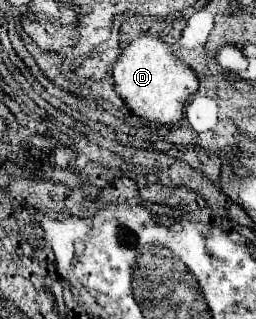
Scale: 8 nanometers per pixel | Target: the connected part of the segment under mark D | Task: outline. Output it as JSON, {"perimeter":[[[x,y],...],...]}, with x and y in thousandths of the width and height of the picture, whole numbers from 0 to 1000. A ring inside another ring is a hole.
{"perimeter":[[[613,113],[527,119],[457,182],[449,219],[449,282],[527,364],[566,376],[574,389],[699,395],[715,382],[715,339],[730,313],[770,288],[777,251],[738,207],[715,207],[715,194],[691,188],[691,176],[676,176],[668,150],[637,125],[621,125]]]}

